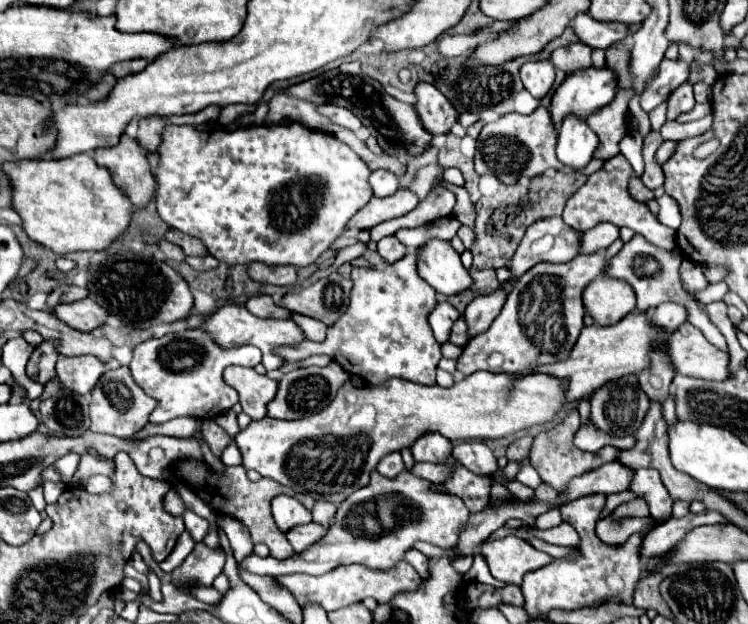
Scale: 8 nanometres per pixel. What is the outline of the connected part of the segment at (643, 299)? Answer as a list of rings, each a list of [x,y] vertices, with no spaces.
[[[634,236],[634,238],[632,238],[628,244],[624,244],[624,248],[612,258],[612,264],[608,266],[606,276],[620,278],[620,280],[628,282],[628,284],[634,288],[634,292],[636,292],[636,296],[638,296],[638,310],[640,310],[640,312],[646,312],[648,308],[656,308],[656,306],[660,306],[660,304],[664,304],[664,302],[682,304],[682,306],[686,308],[686,312],[688,312],[688,322],[694,324],[694,326],[698,326],[698,328],[704,332],[704,336],[706,336],[708,340],[712,340],[714,346],[728,350],[722,332],[710,322],[710,318],[708,318],[708,314],[704,312],[704,308],[700,308],[700,306],[696,304],[696,300],[694,300],[694,298],[686,292],[686,288],[682,286],[680,272],[678,272],[680,264],[682,264],[682,260],[680,260],[680,256],[678,256],[676,252],[668,252],[668,250],[662,250],[662,248],[656,248],[656,246],[648,244],[642,236]]]

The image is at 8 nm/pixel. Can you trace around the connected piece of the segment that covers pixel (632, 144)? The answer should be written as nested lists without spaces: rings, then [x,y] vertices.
[[[630,132],[620,142],[620,152],[626,154],[626,160],[634,166],[634,176],[642,176],[644,172],[644,160],[642,160],[642,136],[638,132]]]

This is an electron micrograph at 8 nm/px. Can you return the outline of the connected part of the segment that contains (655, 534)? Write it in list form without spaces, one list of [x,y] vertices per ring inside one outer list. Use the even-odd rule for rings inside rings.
[[[688,512],[684,518],[670,518],[668,522],[656,526],[654,530],[650,530],[644,538],[644,562],[652,556],[664,554],[668,552],[676,542],[680,542],[680,538],[690,532],[692,528],[700,526],[700,520],[710,520],[710,524],[726,524],[728,518],[724,518],[720,512]]]

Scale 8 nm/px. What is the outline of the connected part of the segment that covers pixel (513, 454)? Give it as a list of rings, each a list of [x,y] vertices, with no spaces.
[[[532,436],[518,438],[518,440],[514,440],[514,442],[508,446],[506,458],[512,460],[512,462],[522,462],[522,460],[528,456],[530,448],[532,448]]]

